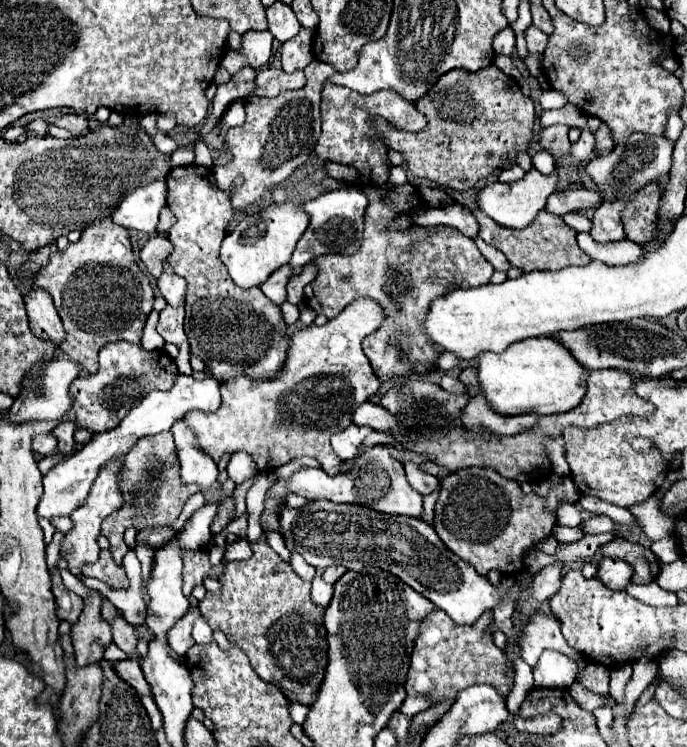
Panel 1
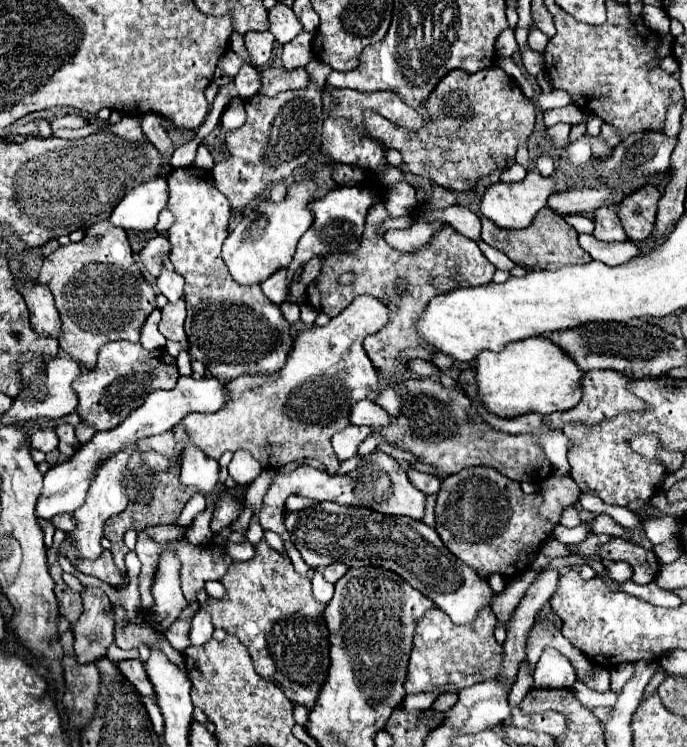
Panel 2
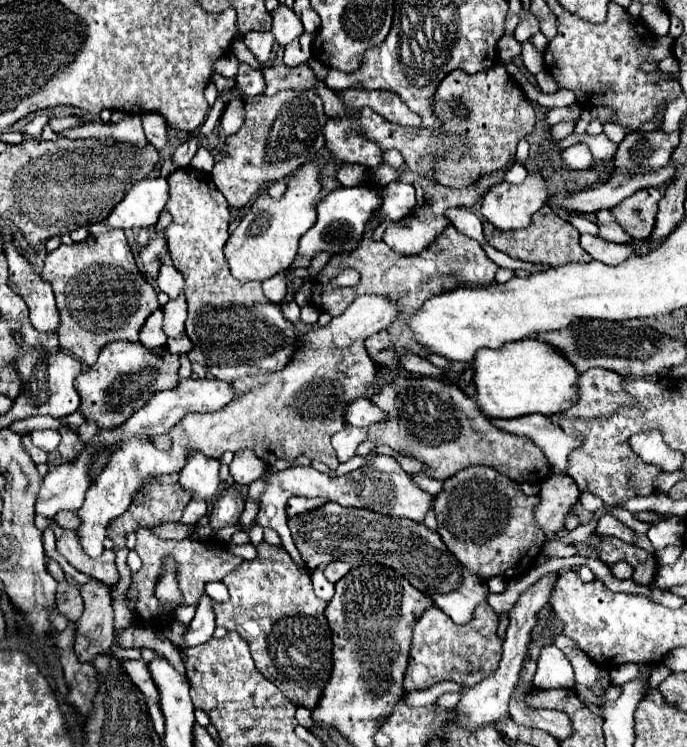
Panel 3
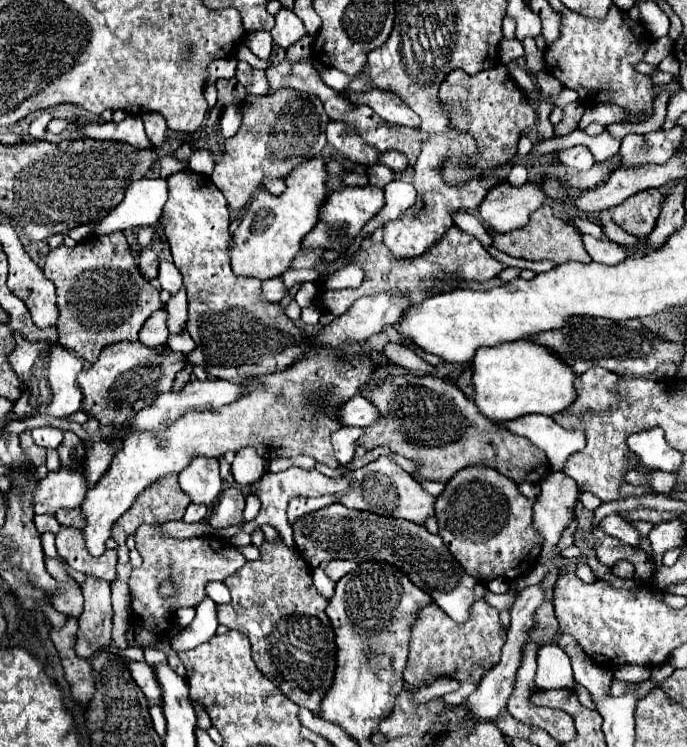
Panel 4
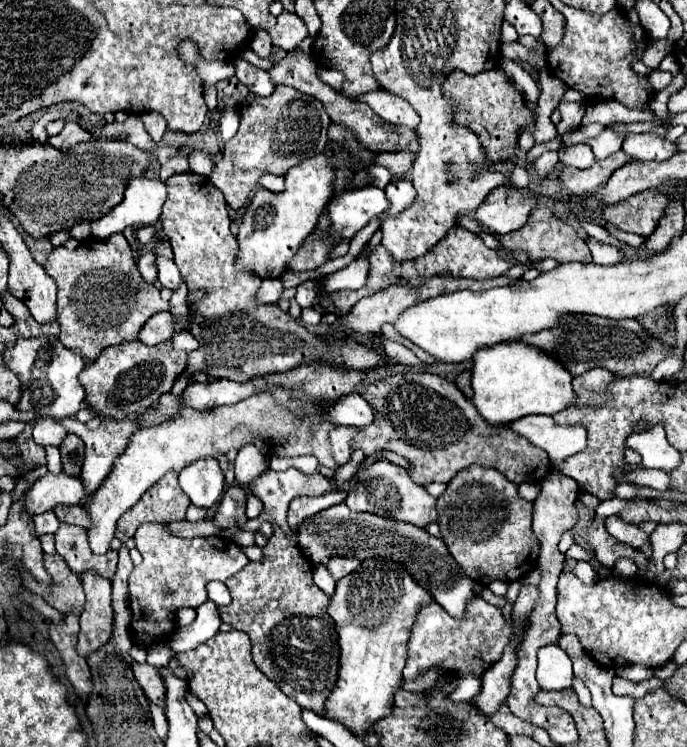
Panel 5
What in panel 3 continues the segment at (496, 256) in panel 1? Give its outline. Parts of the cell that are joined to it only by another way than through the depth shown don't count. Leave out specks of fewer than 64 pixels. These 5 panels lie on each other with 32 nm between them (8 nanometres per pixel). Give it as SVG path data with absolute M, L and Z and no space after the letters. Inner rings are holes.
M489 244L482 245L482 248L486 252L487 256L493 262L495 262L500 268L512 269L512 270L524 269L531 273L548 270L550 268L549 266L546 266L546 265L532 264L532 263L523 262L521 260L510 258L507 254L495 249Z

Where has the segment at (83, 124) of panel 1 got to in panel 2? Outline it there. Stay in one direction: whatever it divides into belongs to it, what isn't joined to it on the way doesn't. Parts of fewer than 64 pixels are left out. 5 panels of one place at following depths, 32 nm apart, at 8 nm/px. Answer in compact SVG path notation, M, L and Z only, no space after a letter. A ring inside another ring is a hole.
M66 114L64 118L58 118L52 122L52 126L56 128L70 128L70 130L78 130L82 126L86 126L86 118L80 114Z

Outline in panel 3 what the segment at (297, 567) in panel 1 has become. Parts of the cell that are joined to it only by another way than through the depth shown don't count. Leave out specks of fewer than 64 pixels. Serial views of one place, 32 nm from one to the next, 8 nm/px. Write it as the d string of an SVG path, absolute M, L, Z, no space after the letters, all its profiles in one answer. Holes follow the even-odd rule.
M382 454L368 460L358 470L354 470L346 476L336 476L336 478L330 478L330 476L314 470L312 466L294 466L294 468L288 468L284 472L274 472L268 478L266 492L262 494L262 504L260 504L260 512L256 516L256 522L260 522L260 526L264 526L264 528L276 530L282 538L282 546L286 548L286 552L308 574L310 574L310 570L302 562L300 552L296 550L296 546L292 542L290 530L286 528L286 502L288 502L290 496L326 498L326 500L338 502L340 506L370 508L370 510L386 514L386 516L404 516L404 518L410 518L410 520L416 520L416 522L422 522L422 518L428 512L430 502L432 502L432 496L426 494L424 490L420 490L392 456L382 456Z

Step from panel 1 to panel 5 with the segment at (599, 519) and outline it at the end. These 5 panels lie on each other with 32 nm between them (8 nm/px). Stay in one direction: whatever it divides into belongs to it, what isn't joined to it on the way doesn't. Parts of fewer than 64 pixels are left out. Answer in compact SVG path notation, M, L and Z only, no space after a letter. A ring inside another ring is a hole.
M608 516L608 520L604 522L606 530L618 538L624 544L630 544L632 548L642 548L644 542L648 542L648 534L644 534L638 526L634 524L626 524L620 516Z

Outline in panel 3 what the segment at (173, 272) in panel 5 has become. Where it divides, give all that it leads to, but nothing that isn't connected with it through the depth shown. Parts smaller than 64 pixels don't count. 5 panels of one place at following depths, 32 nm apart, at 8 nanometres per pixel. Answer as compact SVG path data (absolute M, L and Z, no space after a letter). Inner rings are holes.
M162 264L160 276L156 278L156 282L158 282L158 290L168 294L170 300L178 298L178 294L184 288L184 278L178 274L178 270L172 264Z

